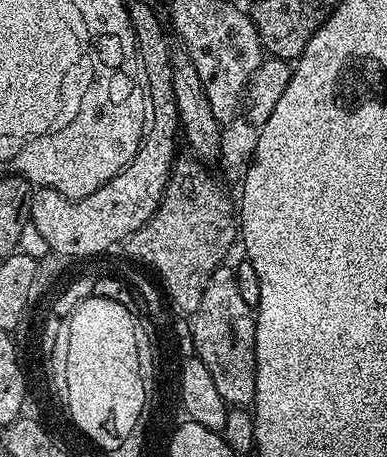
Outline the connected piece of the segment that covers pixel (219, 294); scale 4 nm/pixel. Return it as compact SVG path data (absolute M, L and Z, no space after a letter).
M227 264L213 276L201 302L197 318L197 346L211 368L223 401L232 407L248 407L256 394L256 326L254 309L242 301L235 272L227 272Z

